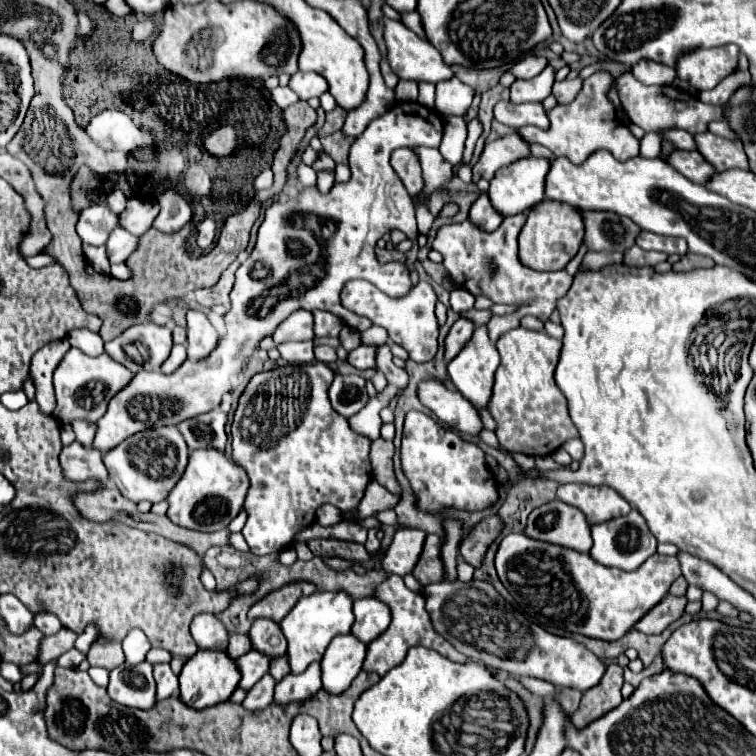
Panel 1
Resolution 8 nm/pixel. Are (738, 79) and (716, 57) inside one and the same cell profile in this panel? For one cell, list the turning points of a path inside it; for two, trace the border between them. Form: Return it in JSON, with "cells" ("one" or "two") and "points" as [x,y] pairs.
{"cells":"two","points":[[696,92],[713,90],[714,87],[717,87],[719,85],[719,82],[722,79],[726,78],[732,73],[735,73],[736,70]]}

